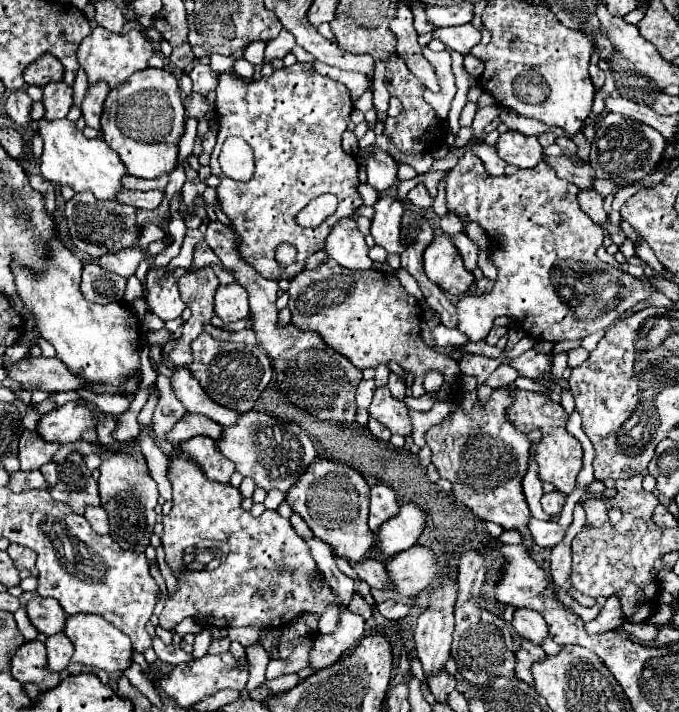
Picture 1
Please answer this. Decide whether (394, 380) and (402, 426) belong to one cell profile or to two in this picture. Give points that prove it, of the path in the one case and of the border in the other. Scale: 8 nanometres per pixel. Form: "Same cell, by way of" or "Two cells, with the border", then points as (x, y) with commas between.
Two cells, with the border (387, 386), (390, 389), (391, 395), (395, 399), (398, 399), (399, 401), (404, 401)

